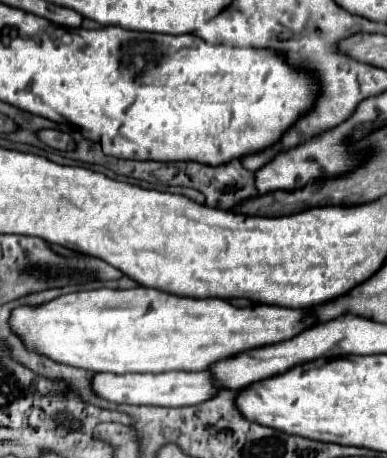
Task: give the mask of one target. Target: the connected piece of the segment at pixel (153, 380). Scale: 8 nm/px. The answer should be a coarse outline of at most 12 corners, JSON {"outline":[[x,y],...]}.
{"outline":[[211,372],[111,374],[93,390],[115,404],[191,406],[219,394]]}

